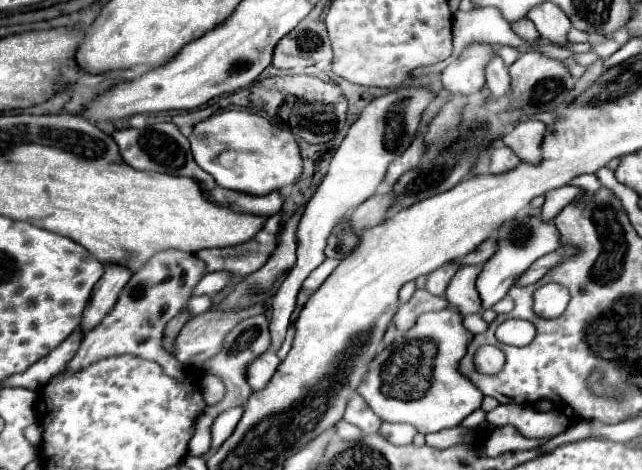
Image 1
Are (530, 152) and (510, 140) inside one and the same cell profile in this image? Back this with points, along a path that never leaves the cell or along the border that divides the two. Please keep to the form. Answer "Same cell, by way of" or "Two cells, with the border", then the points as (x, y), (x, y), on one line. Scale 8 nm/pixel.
Same cell, by way of (518, 150)

